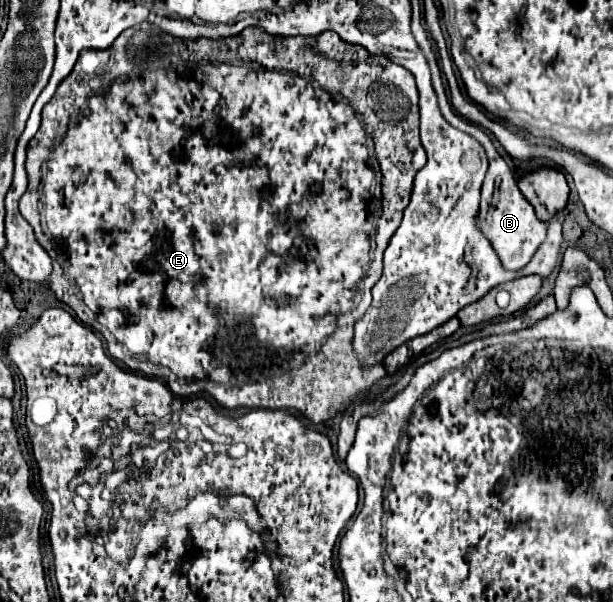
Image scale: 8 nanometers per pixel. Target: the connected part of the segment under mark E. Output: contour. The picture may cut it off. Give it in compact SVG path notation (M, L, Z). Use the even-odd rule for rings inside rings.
M133 27L123 31L113 47L101 51L89 49L89 65L81 65L81 57L77 59L73 73L61 81L53 99L45 105L37 137L31 139L27 149L29 187L19 201L19 209L35 229L37 241L53 259L53 273L49 277L51 289L59 301L75 311L81 323L107 339L111 357L131 371L159 377L179 397L209 393L225 409L295 409L311 423L333 419L385 377L383 365L359 369L360 363L351 347L351 327L371 303L371 287L381 277L383 251L401 223L403 209L411 197L415 173L427 161L425 149L419 141L419 93L415 77L387 57L371 55L365 47L357 45L357 57L345 57L345 61L357 65L357 113L353 113L353 107L345 97L333 97L333 93L325 93L325 89L317 89L317 85L309 85L309 81L301 77L301 73L313 73L313 53L309 53L313 37L273 37L263 29L247 27L233 37L219 41L209 39L207 65L177 61L177 65L143 65L141 69L133 69L129 45L133 45ZM367 137L375 143L375 159L383 175L377 221L371 221L375 171L369 163ZM45 159L47 175L43 181L41 165Z

